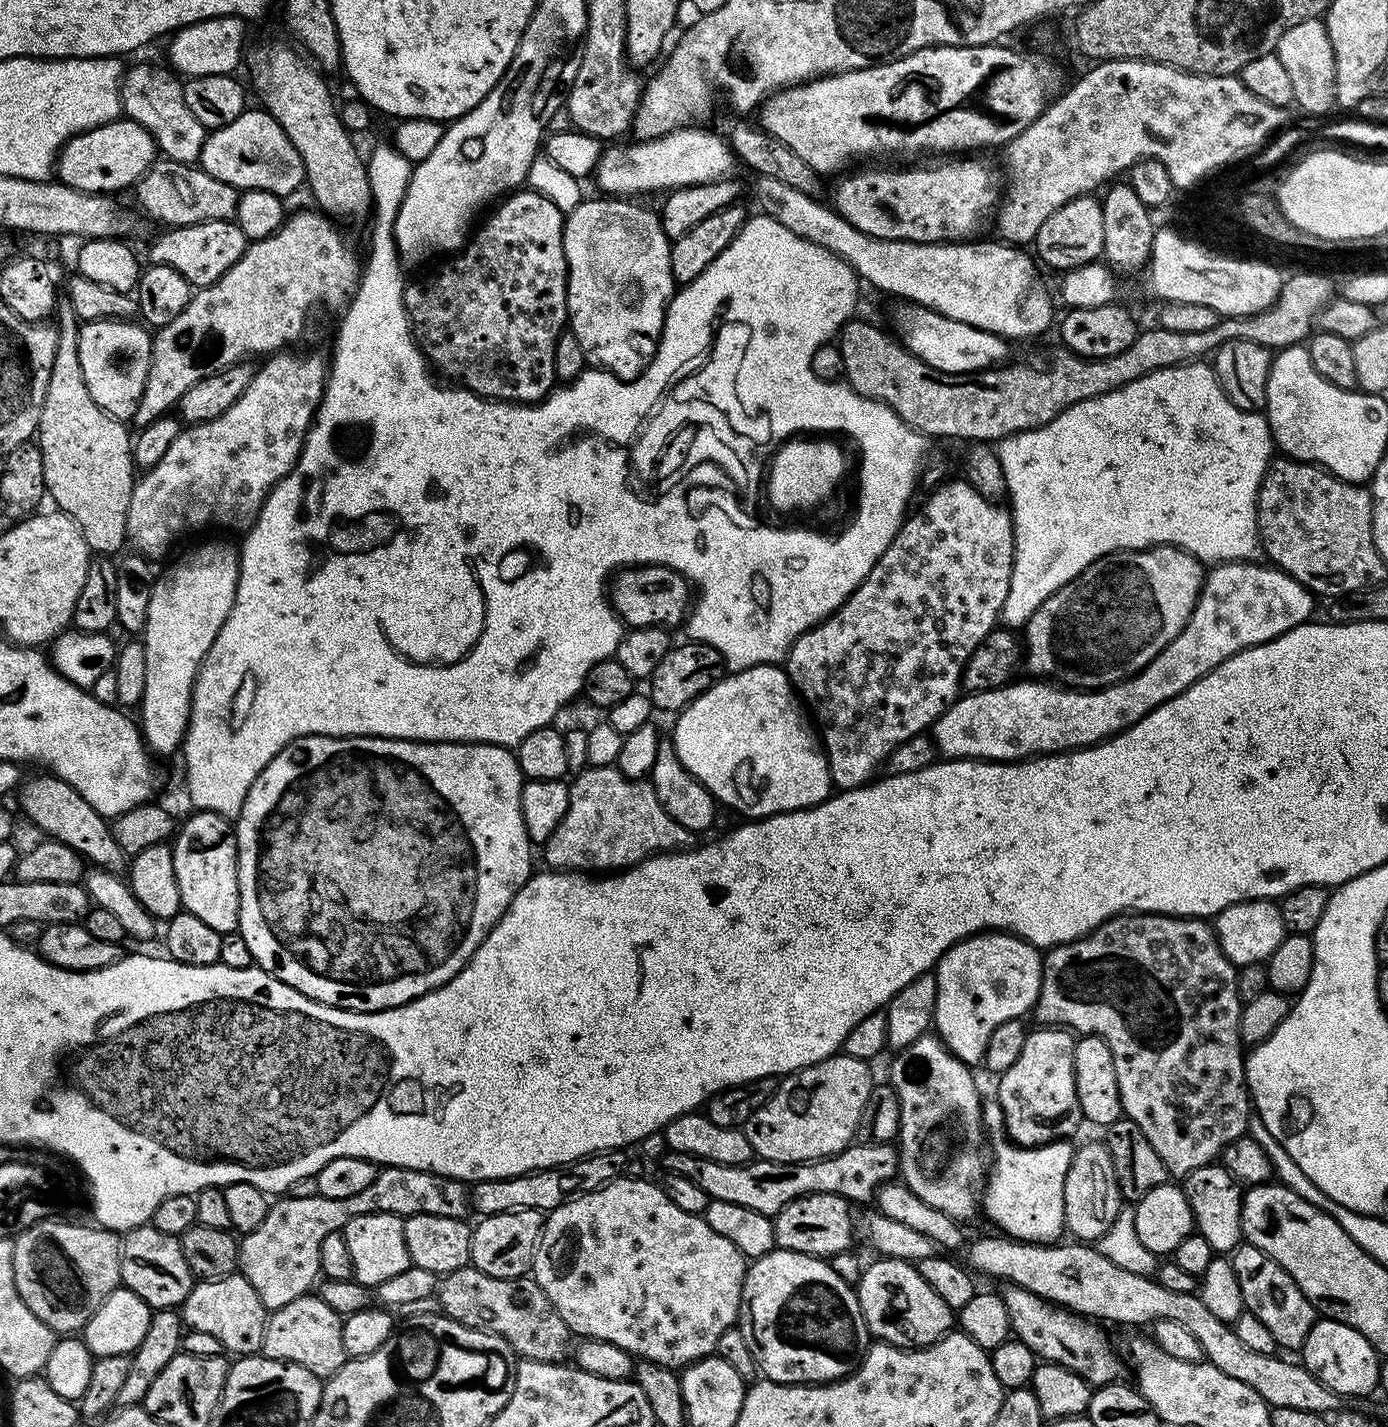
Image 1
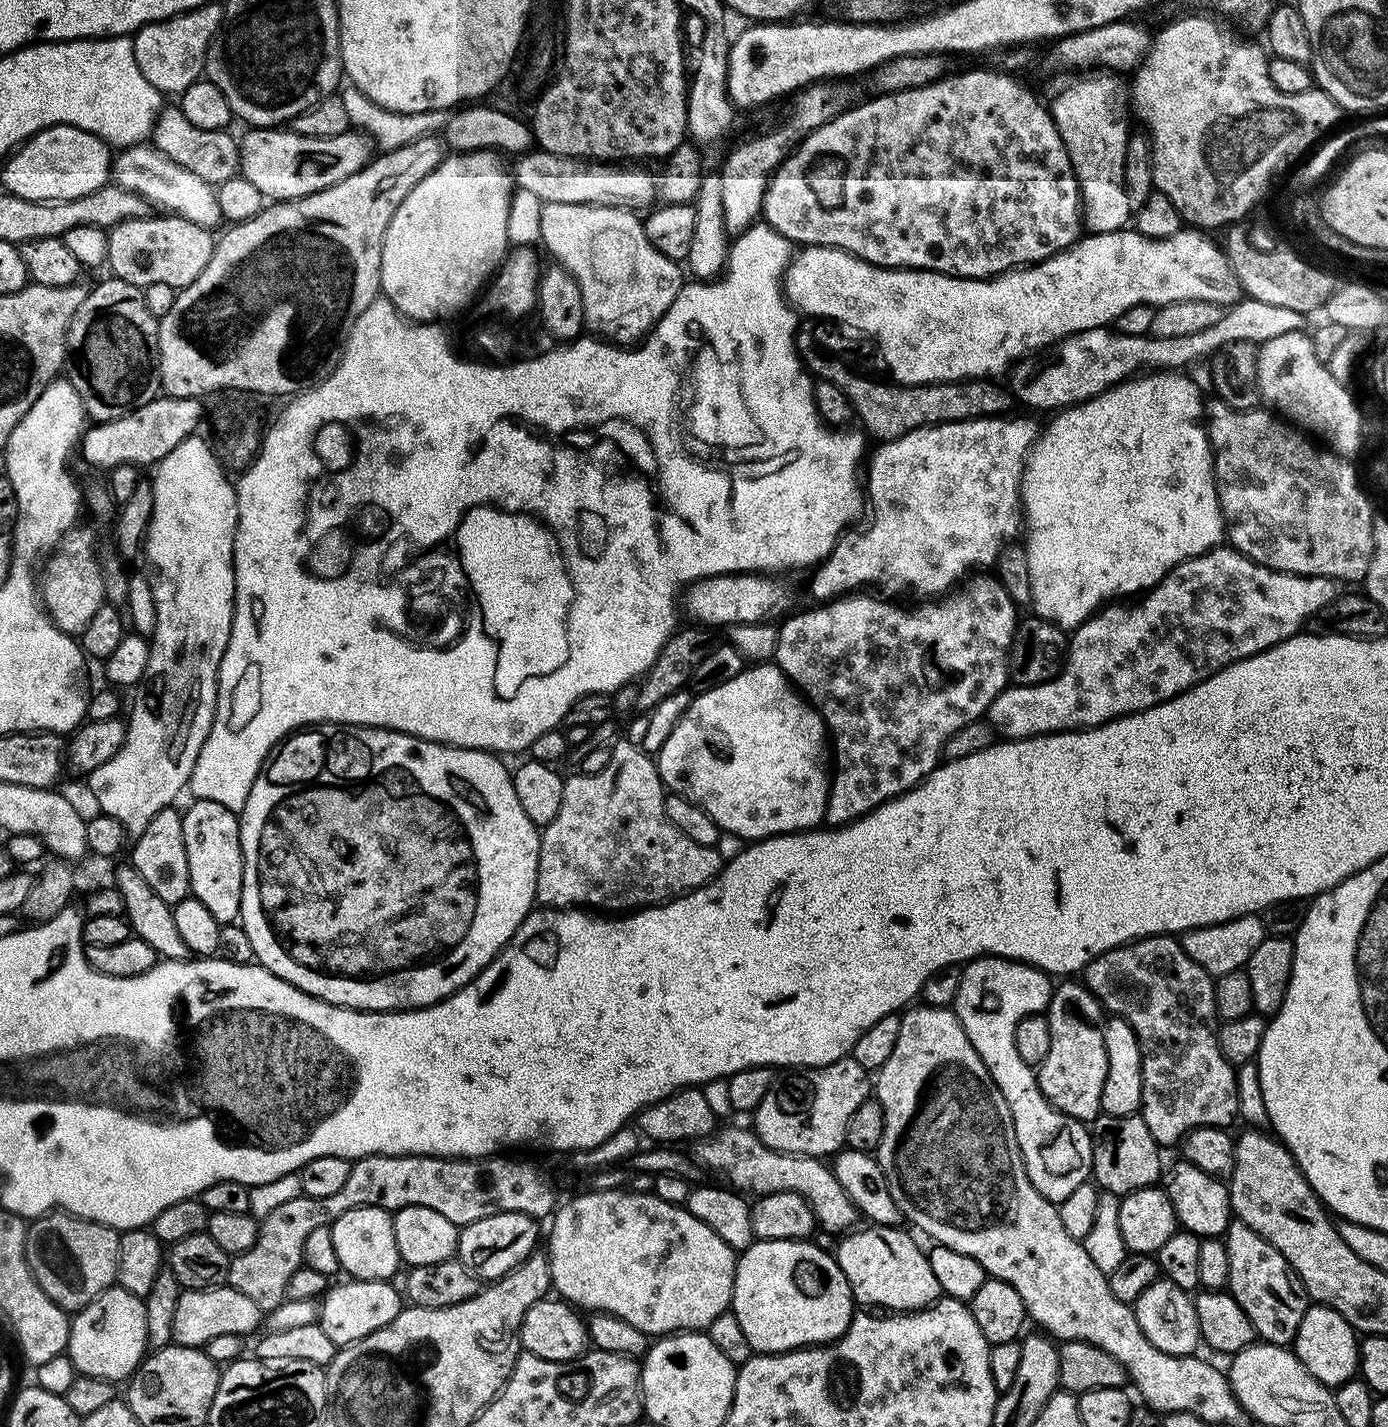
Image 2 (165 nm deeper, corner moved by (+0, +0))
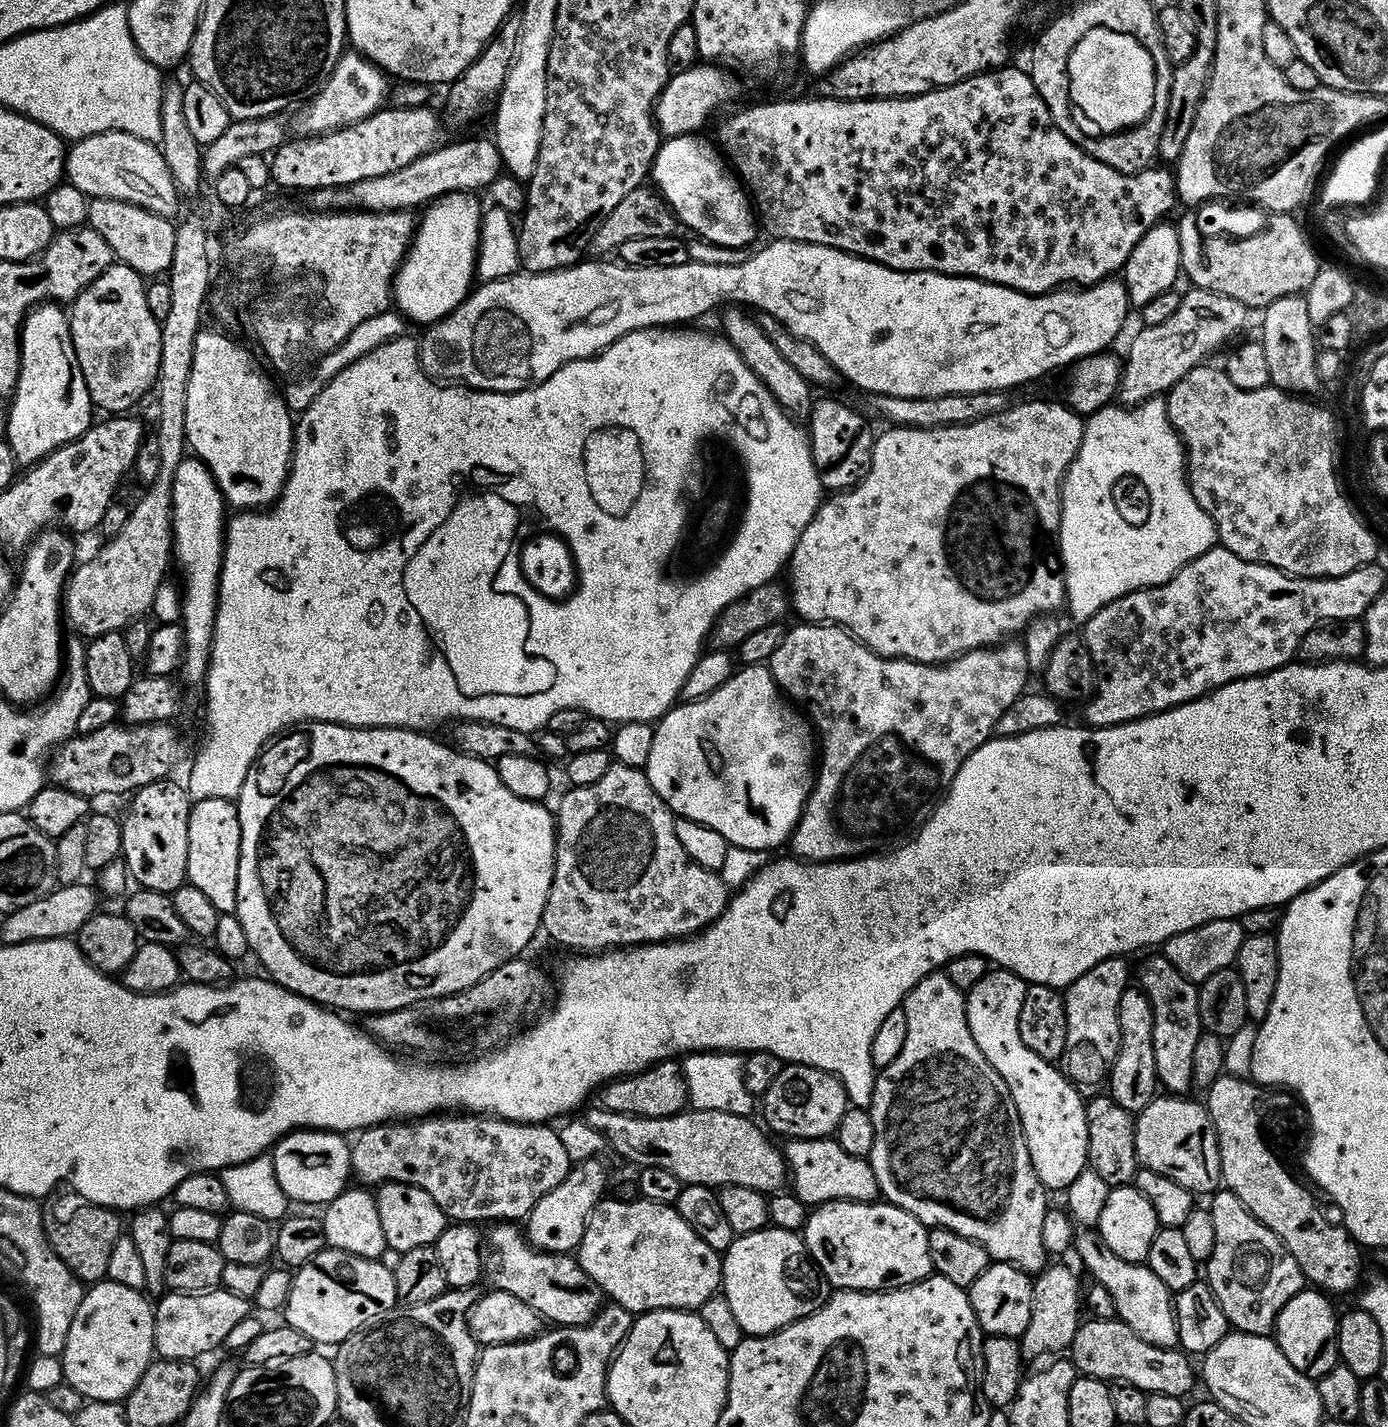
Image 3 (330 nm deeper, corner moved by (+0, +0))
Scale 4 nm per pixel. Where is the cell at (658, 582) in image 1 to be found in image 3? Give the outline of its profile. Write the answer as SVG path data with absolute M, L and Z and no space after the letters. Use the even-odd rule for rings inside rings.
M1028 400L1025 404L1013 403L1003 408L1001 412L990 414L981 420L975 420L969 424L951 424L945 428L901 428L899 426L885 427L885 432L875 437L872 441L872 457L870 458L870 470L866 478L862 478L852 488L843 492L829 495L816 510L815 518L802 530L798 542L794 546L792 555L788 557L786 573L786 587L790 593L790 608L793 613L797 612L799 619L813 624L835 624L852 633L868 648L873 648L880 656L899 656L902 660L917 660L923 664L942 664L946 660L953 660L955 656L961 656L963 652L969 652L975 648L982 648L999 644L1005 638L1012 638L1015 634L1023 633L1032 619L1041 614L1056 614L1065 607L1064 599L1064 573L1058 551L1058 533L1060 531L1060 484L1064 481L1066 470L1072 459L1078 454L1078 446L1082 446L1082 434L1084 433L1085 417L1081 413L1069 408L1067 403L1055 404L1052 400Z

